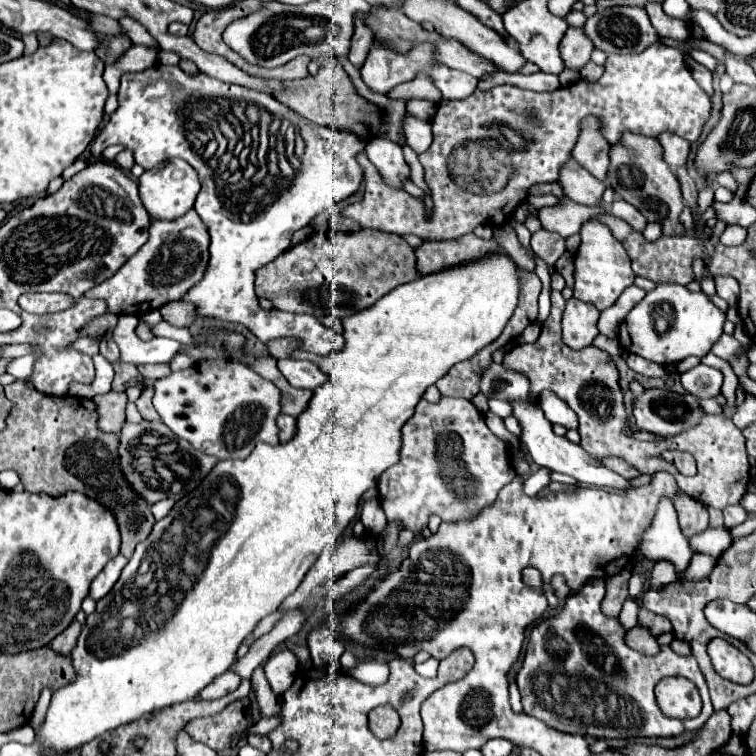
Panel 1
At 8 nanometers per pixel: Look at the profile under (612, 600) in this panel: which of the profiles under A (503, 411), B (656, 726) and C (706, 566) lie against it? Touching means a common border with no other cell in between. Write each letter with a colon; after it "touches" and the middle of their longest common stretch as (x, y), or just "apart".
A: apart
B: touches (601, 603)
C: apart

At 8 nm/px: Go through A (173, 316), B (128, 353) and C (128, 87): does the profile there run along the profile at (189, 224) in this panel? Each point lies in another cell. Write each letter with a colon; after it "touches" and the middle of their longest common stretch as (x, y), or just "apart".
A: touches (170, 301)
B: touches (127, 313)
C: touches (208, 250)

